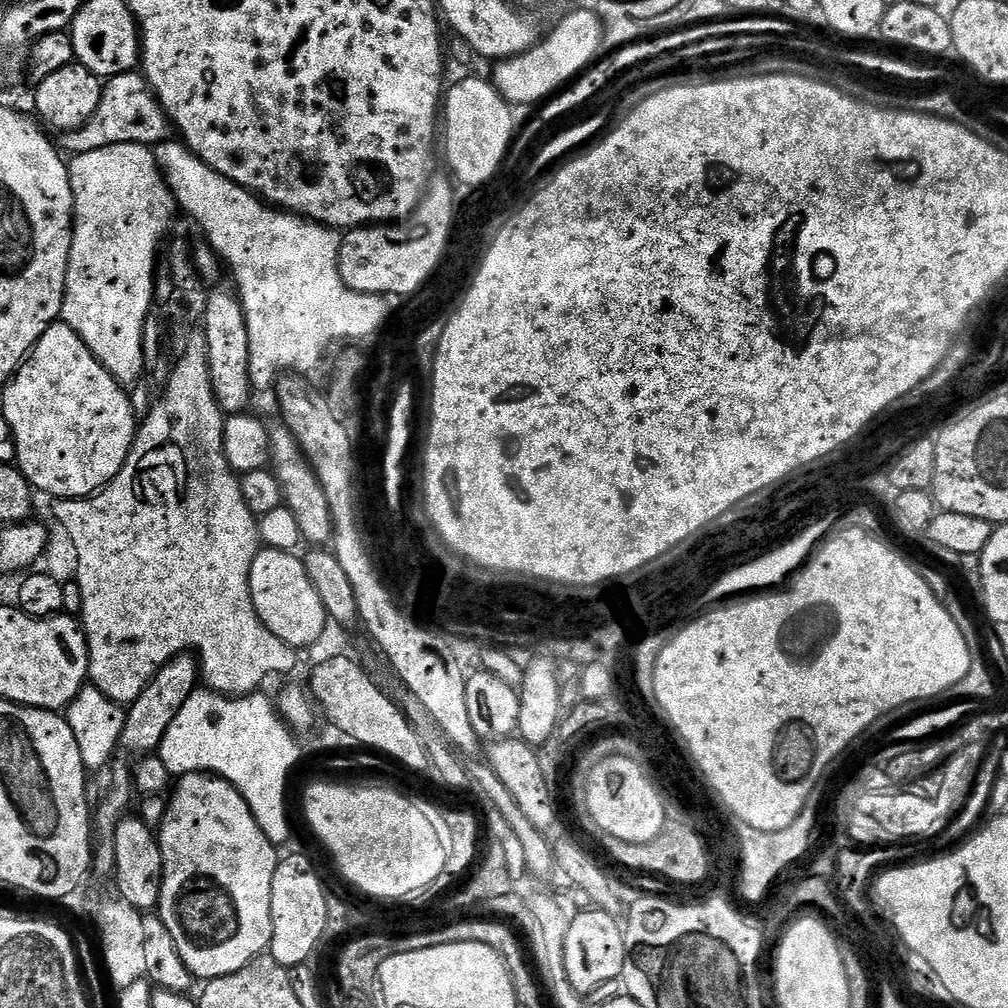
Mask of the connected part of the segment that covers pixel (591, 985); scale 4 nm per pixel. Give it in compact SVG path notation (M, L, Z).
M599 910L580 912L568 921L566 932L566 946L564 947L564 961L566 962L566 974L570 986L581 994L596 992L603 984L611 980L619 981L624 974L626 958L626 938L621 921L615 916Z

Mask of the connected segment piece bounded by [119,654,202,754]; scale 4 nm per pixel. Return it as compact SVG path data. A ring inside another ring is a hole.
M195 655L176 656L170 662L166 662L166 666L158 670L158 674L148 684L148 688L142 690L142 694L138 694L133 704L127 705L127 720L119 743L132 752L138 752L137 754L155 753L166 730L170 730L170 722L174 722L178 710L186 706L186 698L190 698L190 694L197 691L201 680L200 661Z

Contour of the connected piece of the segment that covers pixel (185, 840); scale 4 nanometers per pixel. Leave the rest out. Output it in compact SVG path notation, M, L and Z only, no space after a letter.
M191 772L188 776L179 777L175 781L176 789L172 792L172 797L167 797L166 803L168 809L164 815L164 821L158 829L158 839L160 842L160 853L162 854L162 866L164 867L164 881L160 891L160 903L158 905L158 915L161 922L170 930L170 938L174 938L174 946L182 958L182 962L192 971L193 977L197 981L207 982L225 976L234 974L242 970L250 961L255 960L258 956L263 956L269 951L272 943L272 915L270 914L270 890L274 882L274 870L278 863L277 845L270 843L266 834L258 826L250 806L238 794L238 790L230 782L221 780L220 777L203 772Z

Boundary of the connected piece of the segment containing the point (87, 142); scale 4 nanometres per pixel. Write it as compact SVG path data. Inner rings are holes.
M139 71L123 72L111 77L104 84L104 93L98 102L98 110L81 128L63 133L58 140L65 153L77 156L90 150L102 150L119 144L146 144L155 146L169 139L170 121L152 87Z

